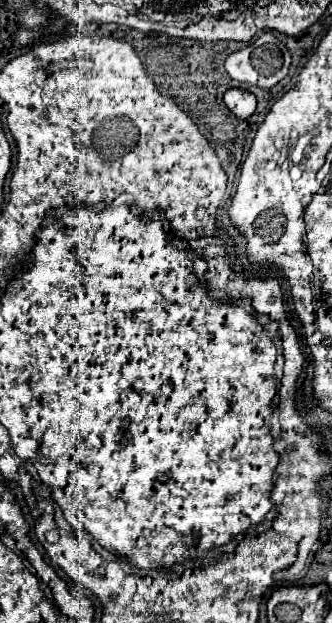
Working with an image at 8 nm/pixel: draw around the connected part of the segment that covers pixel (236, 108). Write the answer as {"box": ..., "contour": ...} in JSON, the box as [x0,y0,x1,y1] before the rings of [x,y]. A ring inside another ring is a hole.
{"box":[223,88,257,120],"contour":[[[231,88],[231,90],[227,90],[225,96],[223,96],[223,100],[225,100],[227,108],[229,108],[237,118],[241,118],[241,120],[247,120],[247,118],[255,112],[255,104],[257,104],[255,96],[253,96],[251,92],[247,92],[247,90],[241,90],[241,88]]]}

